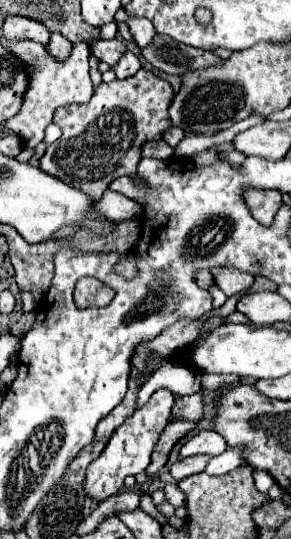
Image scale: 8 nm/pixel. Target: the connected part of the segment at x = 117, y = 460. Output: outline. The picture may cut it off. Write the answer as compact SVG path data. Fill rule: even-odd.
M157 389L141 409L137 409L129 419L125 419L125 423L121 427L115 429L111 441L107 443L107 447L103 449L99 459L95 459L87 467L85 491L89 497L103 501L103 499L107 499L107 497L111 497L123 489L123 481L127 475L143 473L143 469L151 461L149 459L151 451L153 451L163 427L167 425L167 421L171 417L173 401L175 401L175 395L169 389Z

